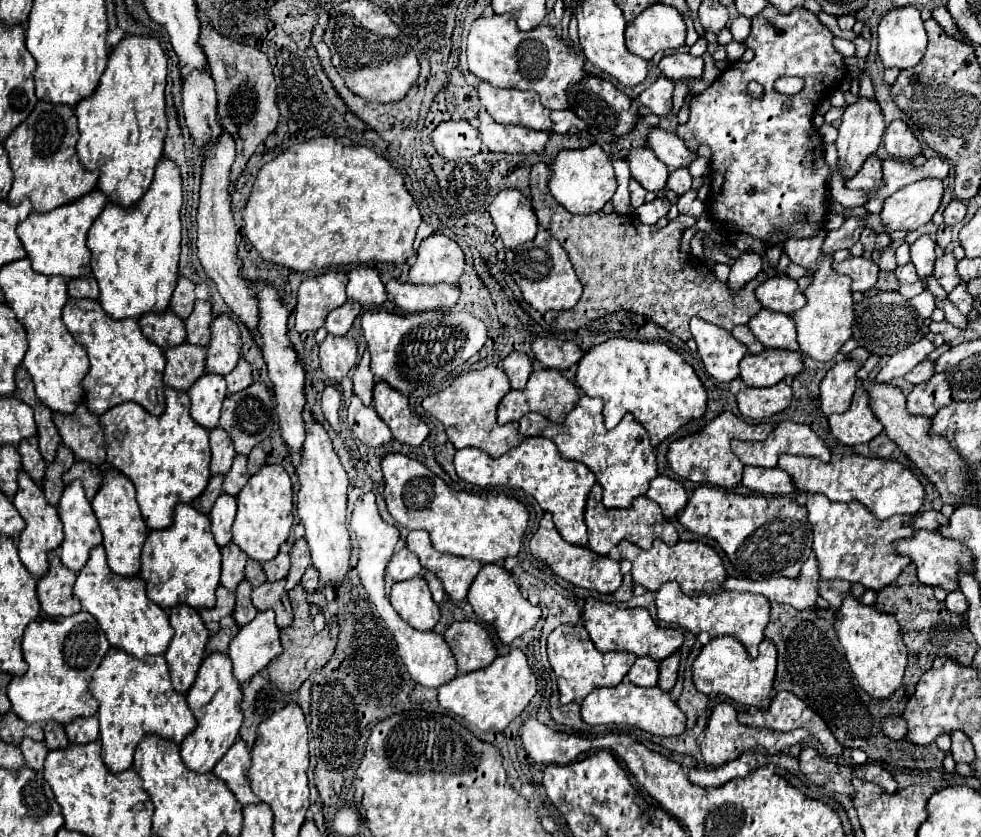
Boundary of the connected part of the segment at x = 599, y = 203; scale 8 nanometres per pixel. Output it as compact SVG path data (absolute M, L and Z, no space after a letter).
M590 144L584 150L562 150L552 164L550 192L558 204L562 204L572 214L594 214L604 208L608 200L612 200L616 192L616 176L612 168L612 160L608 152L604 152L598 144Z

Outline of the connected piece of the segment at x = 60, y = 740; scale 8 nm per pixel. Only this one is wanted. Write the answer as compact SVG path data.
M46 722L44 724L44 742L50 750L60 750L60 748L66 748L70 742L66 738L66 732L64 732L64 726L60 726L58 722Z

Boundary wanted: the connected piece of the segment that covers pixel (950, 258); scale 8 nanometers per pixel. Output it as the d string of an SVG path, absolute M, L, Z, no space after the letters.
M946 252L942 254L938 260L936 260L936 268L934 268L934 276L936 280L940 282L940 286L946 290L946 292L952 292L956 288L956 284L960 284L960 276L956 272L956 258L952 252Z

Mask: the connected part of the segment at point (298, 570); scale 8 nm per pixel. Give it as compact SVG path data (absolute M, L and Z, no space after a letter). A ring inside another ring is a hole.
M304 538L296 540L290 552L290 572L286 576L286 590L292 590L296 584L300 584L300 578L304 570L310 566L310 550Z

